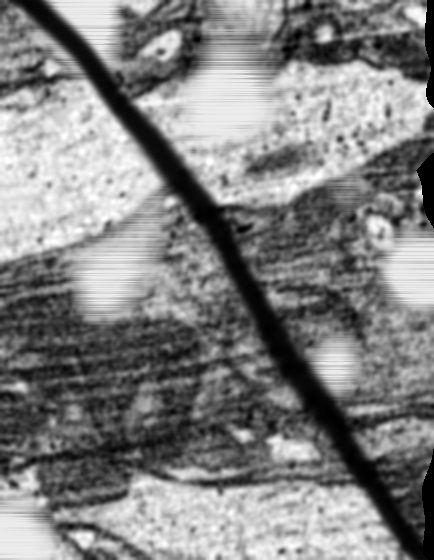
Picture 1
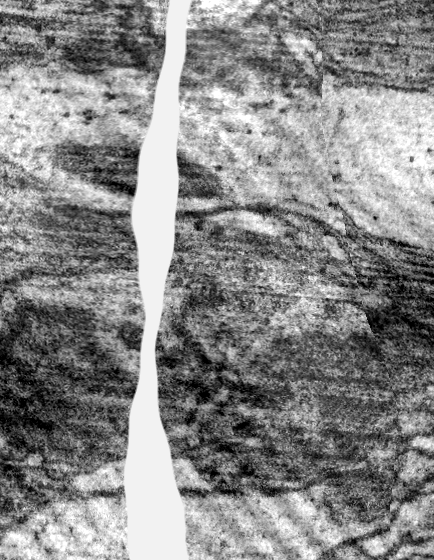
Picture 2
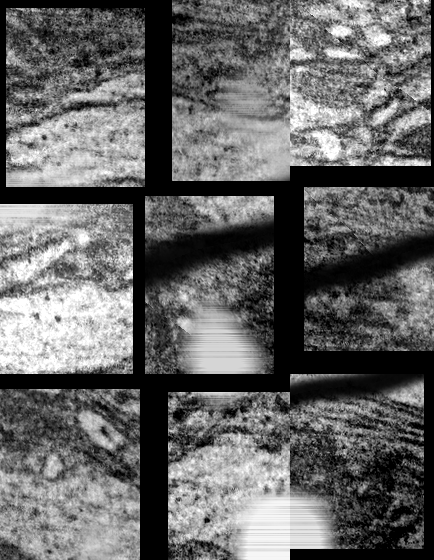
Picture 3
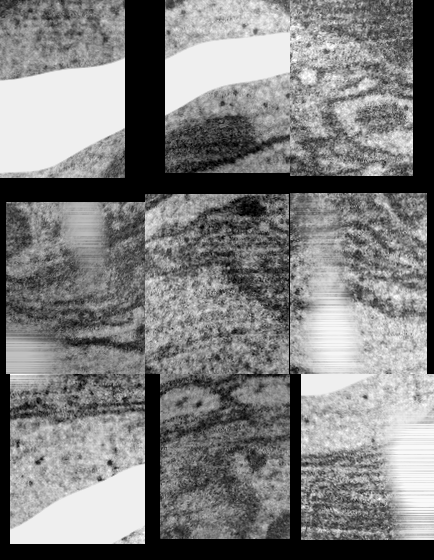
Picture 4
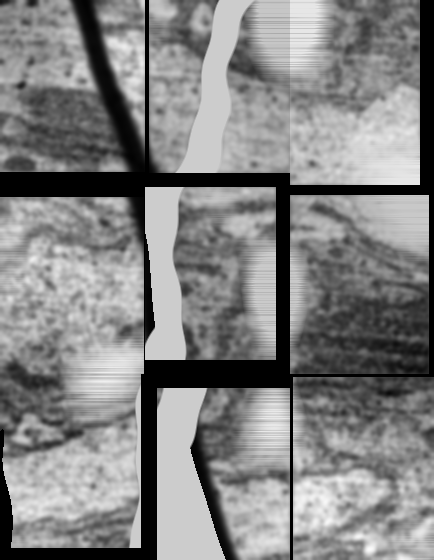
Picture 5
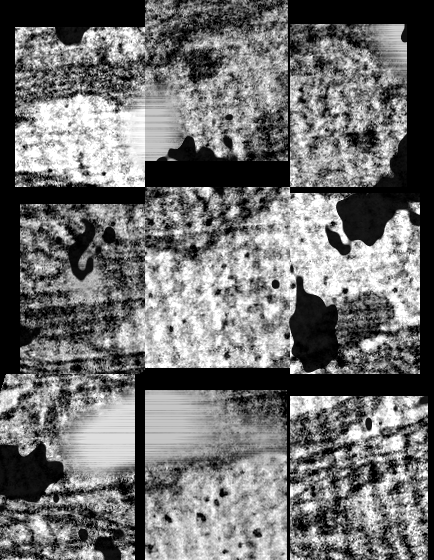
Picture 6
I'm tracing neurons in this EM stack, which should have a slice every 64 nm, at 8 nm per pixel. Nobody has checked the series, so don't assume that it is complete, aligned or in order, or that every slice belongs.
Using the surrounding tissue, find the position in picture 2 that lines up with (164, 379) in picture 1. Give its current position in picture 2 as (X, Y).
(290, 391)

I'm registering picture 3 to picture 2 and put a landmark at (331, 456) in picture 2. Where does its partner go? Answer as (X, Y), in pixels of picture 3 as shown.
(303, 39)

